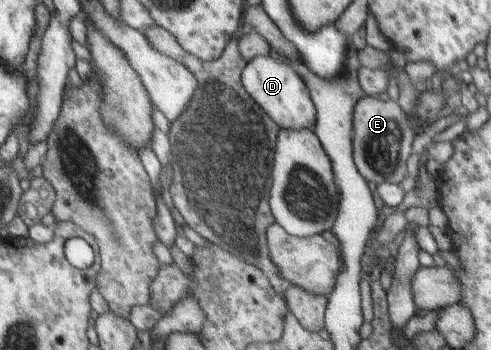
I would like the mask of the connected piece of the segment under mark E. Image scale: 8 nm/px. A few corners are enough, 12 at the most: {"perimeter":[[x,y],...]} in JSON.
{"perimeter":[[361,95],[352,160],[369,183],[398,184],[414,136],[395,100]]}

